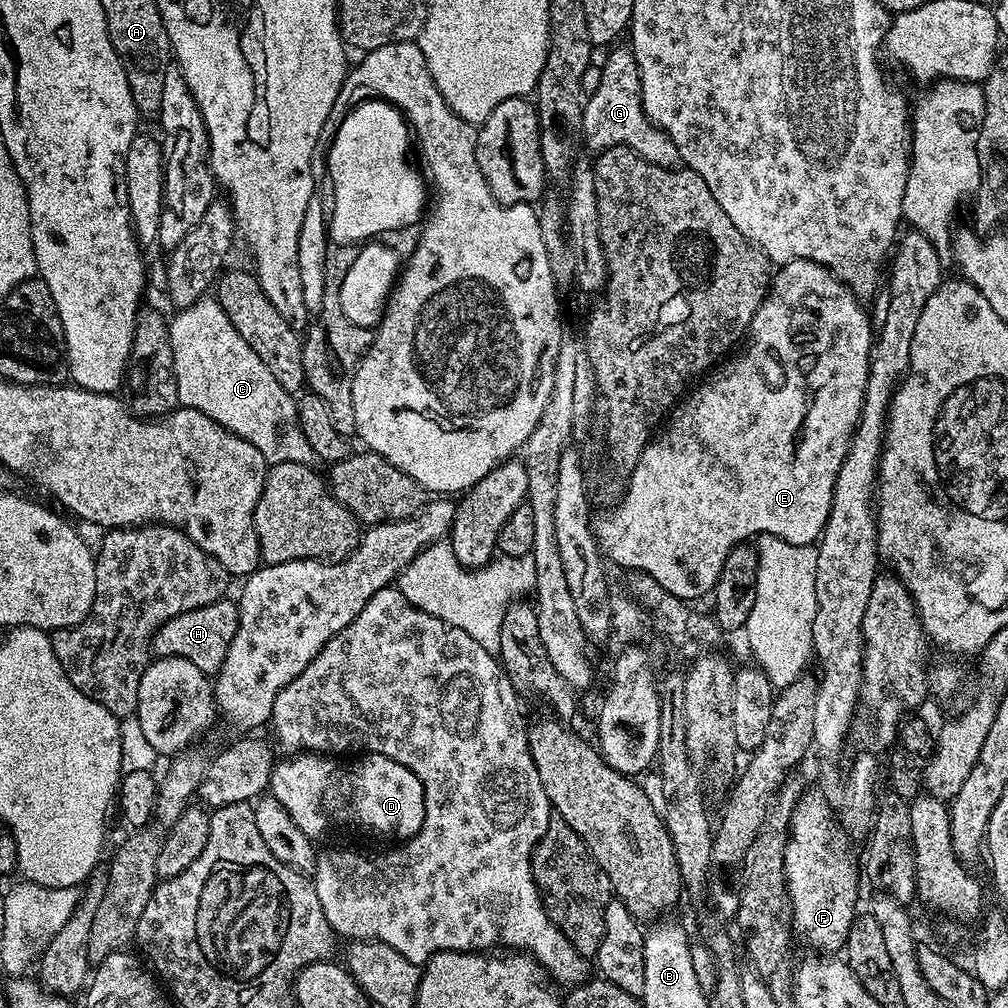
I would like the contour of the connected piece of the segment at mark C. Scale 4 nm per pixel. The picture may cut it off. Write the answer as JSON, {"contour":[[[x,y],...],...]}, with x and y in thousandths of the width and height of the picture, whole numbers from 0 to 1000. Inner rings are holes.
{"contour":[[[205,293],[190,301],[188,305],[178,307],[168,318],[170,331],[170,349],[173,351],[175,382],[179,401],[185,405],[196,407],[205,411],[210,418],[216,419],[221,425],[228,427],[237,434],[244,435],[246,438],[254,442],[267,461],[280,458],[296,458],[297,460],[311,461],[313,451],[308,445],[308,440],[297,427],[284,431],[278,437],[276,431],[278,425],[286,419],[291,420],[294,415],[293,394],[277,382],[263,362],[260,355],[253,351],[245,342],[240,331],[233,327],[227,315],[219,306],[211,293]]]}

